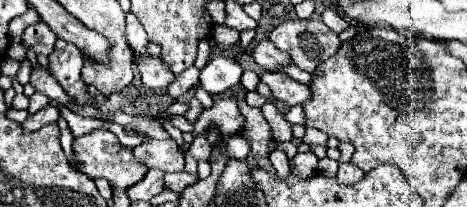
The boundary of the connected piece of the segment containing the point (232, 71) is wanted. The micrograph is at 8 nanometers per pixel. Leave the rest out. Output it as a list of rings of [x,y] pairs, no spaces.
[[[217,56],[201,70],[201,86],[209,94],[223,94],[225,90],[239,84],[241,74],[243,70],[233,58]]]

